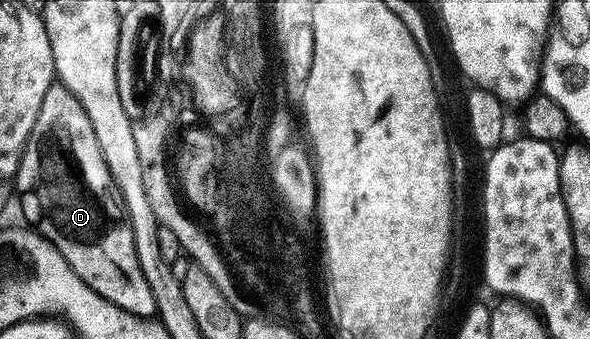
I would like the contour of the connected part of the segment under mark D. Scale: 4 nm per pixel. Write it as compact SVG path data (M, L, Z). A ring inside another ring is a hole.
M52 85L48 89L48 93L44 93L44 105L40 105L40 113L36 117L36 125L32 125L32 133L28 137L25 147L22 148L22 160L18 162L18 174L16 176L16 191L42 191L42 195L40 195L40 199L38 199L38 217L36 217L36 222L34 222L33 226L36 228L38 234L44 236L53 247L58 244L58 241L64 241L64 245L62 245L58 252L64 257L64 261L68 261L68 265L72 265L72 269L92 288L93 291L100 293L100 297L112 301L112 305L116 305L121 311L127 311L133 315L141 315L143 317L150 317L155 314L152 289L148 289L148 281L144 279L144 273L142 272L140 261L136 255L132 225L127 215L126 205L122 200L122 194L117 184L114 183L114 177L106 164L104 153L100 151L100 141L96 139L92 121L84 109L84 105L81 104L80 100L73 92L63 85ZM38 149L40 149L40 157L42 157L42 171L38 171L34 185L24 187L24 177L30 177L30 171L36 167Z

